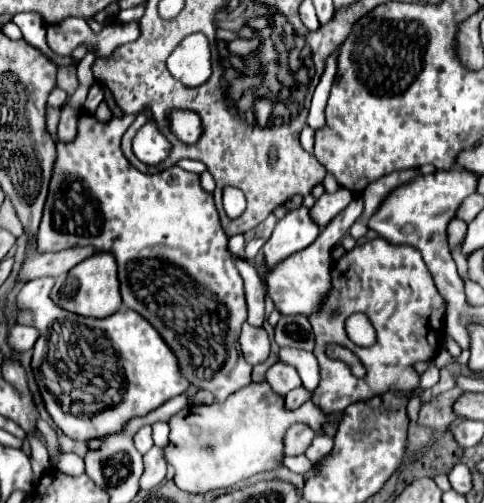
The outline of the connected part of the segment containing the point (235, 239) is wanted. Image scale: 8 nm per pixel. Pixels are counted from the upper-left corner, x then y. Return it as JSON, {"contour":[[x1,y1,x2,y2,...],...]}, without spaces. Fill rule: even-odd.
{"contour":[[241,234,231,236,231,238,229,238,227,248,229,248,229,252,231,252,235,258,243,258,243,260,247,260,247,256,245,256,245,248,243,248,243,238,241,238]]}

